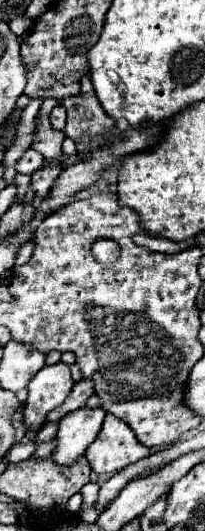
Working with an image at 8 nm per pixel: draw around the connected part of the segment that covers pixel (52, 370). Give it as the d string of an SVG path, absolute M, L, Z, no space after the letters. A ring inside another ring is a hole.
M59 362L55 366L41 368L29 382L29 398L24 407L27 428L41 426L47 420L47 412L61 406L73 388L69 366Z

